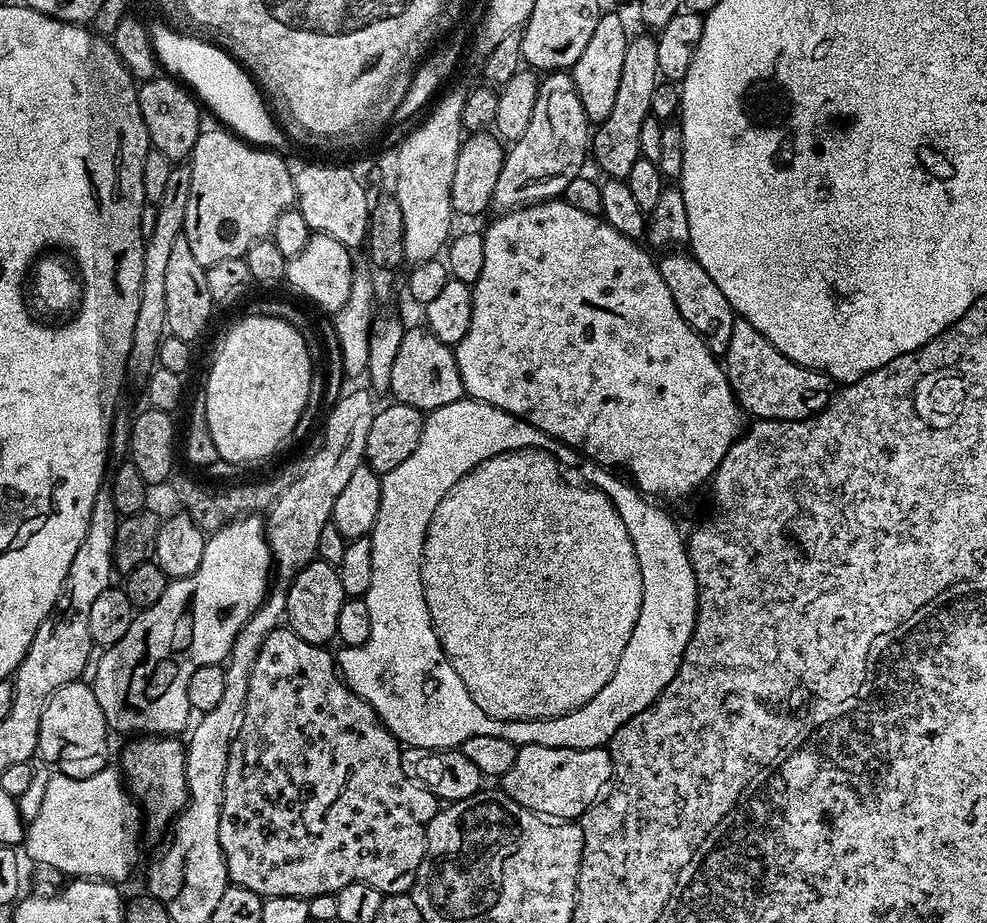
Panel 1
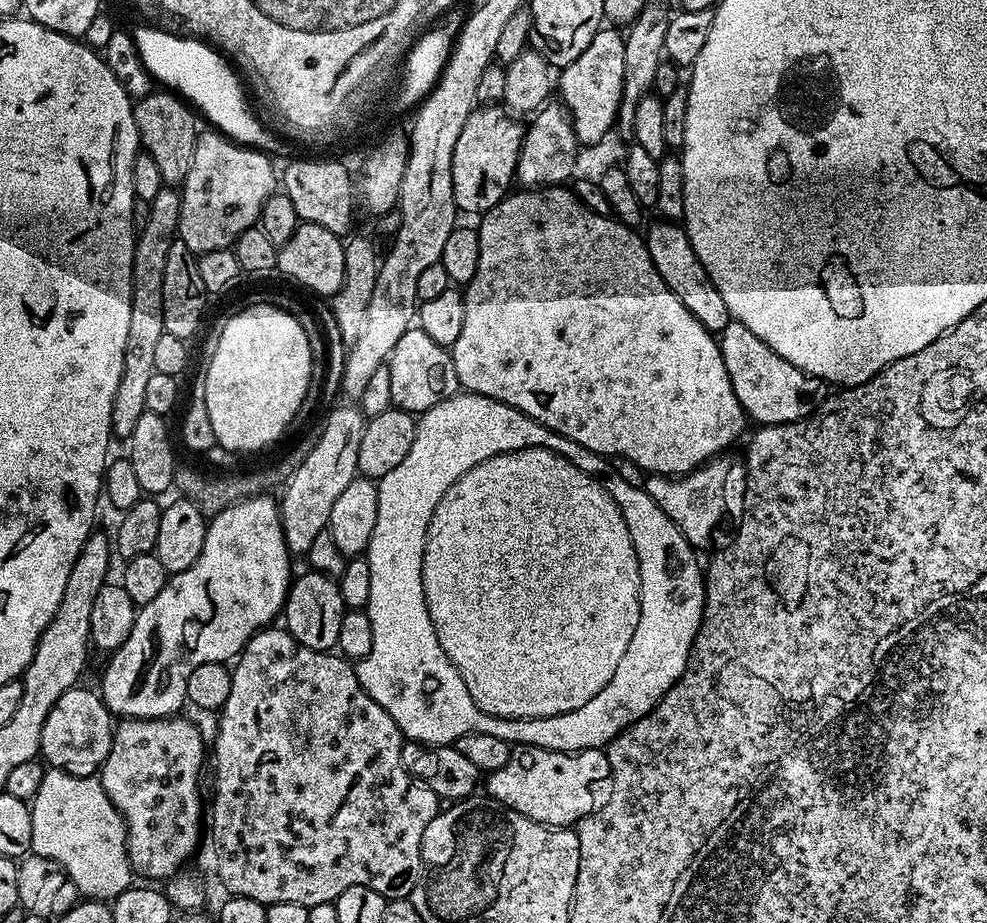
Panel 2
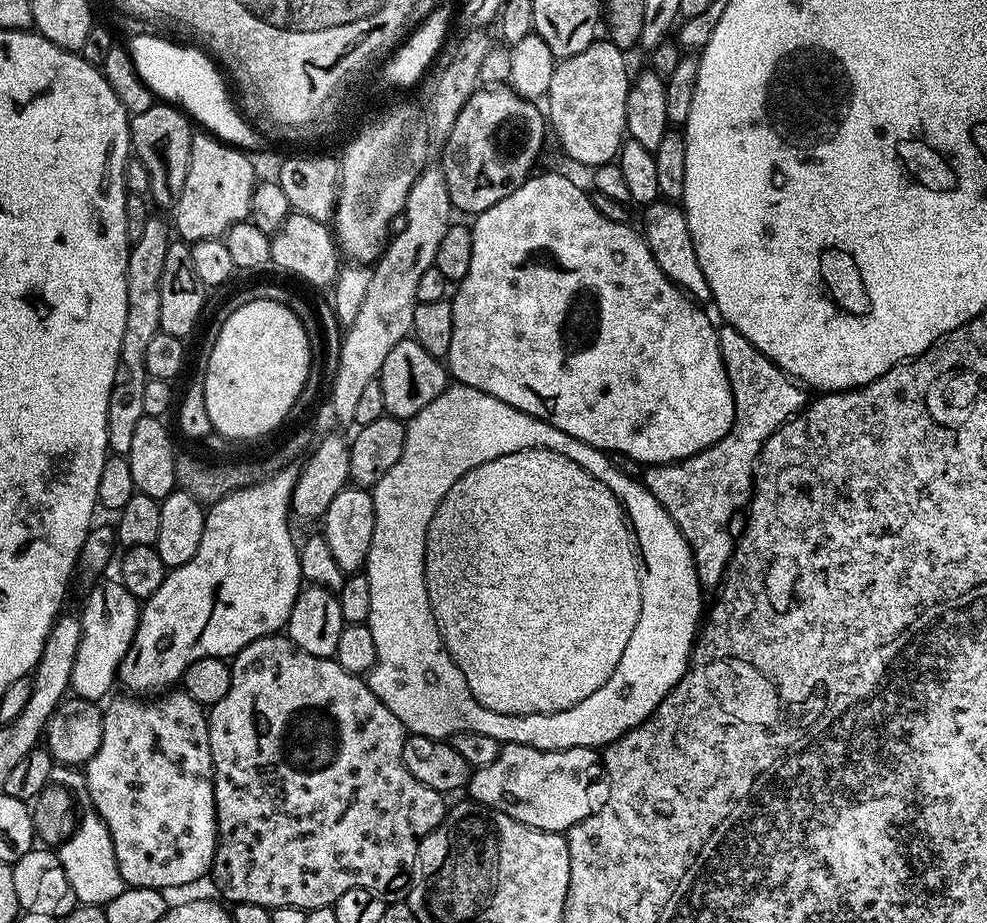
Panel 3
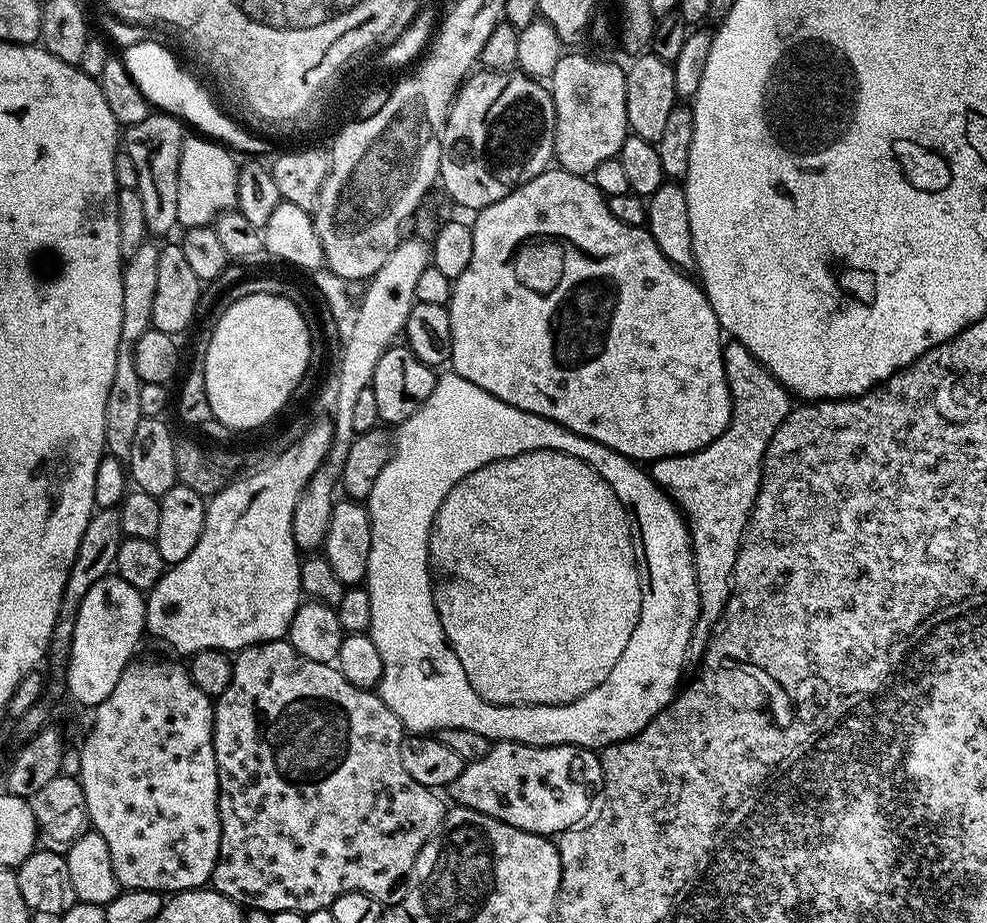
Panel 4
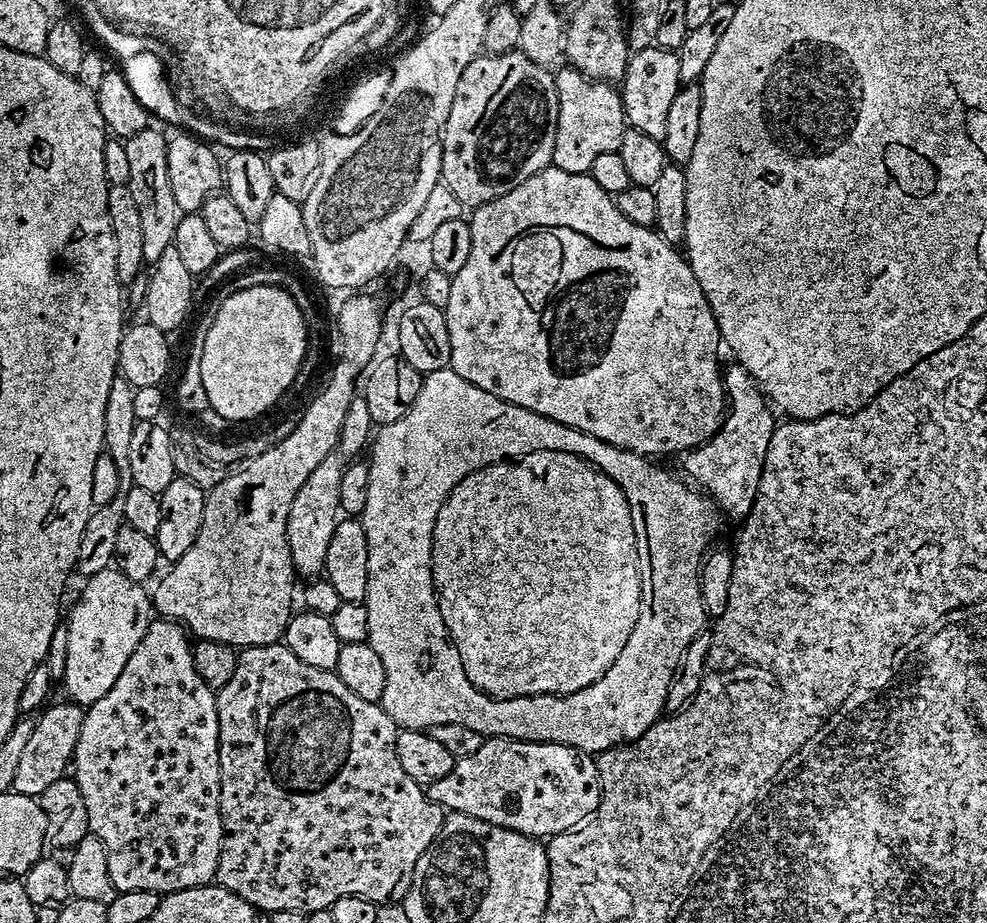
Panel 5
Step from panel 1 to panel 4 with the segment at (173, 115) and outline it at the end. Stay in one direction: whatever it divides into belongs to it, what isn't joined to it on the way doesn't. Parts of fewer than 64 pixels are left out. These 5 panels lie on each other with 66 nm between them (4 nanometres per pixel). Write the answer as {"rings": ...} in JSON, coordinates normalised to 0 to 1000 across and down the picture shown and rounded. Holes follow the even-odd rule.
{"rings":[[[155,120],[148,128],[144,128],[144,132],[139,134],[129,135],[124,143],[124,165],[125,168],[130,169],[136,176],[136,184],[140,189],[140,197],[138,198],[137,206],[141,210],[141,215],[144,217],[144,230],[145,236],[148,238],[148,245],[150,252],[153,257],[162,258],[158,256],[168,255],[174,247],[179,246],[179,234],[180,234],[180,171],[184,167],[184,154],[186,153],[188,146],[188,139],[182,130],[176,126],[171,126],[169,122],[164,120]]]}

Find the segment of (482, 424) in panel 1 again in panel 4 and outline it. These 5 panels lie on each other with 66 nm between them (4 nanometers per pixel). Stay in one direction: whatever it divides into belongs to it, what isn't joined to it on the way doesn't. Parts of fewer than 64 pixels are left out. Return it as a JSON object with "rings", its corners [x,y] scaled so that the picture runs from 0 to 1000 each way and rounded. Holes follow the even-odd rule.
{"rings":[[[451,403],[451,407],[443,406],[436,431],[432,431],[432,436],[428,436],[428,440],[400,465],[397,495],[387,505],[383,520],[379,522],[379,531],[375,531],[371,543],[373,564],[377,571],[371,636],[375,644],[375,688],[379,700],[383,700],[383,709],[387,709],[387,735],[383,742],[385,758],[399,769],[406,784],[417,795],[445,795],[450,789],[467,789],[480,791],[480,795],[488,795],[495,804],[516,802],[542,810],[581,806],[601,813],[611,813],[617,806],[645,797],[686,753],[690,740],[689,727],[695,724],[695,696],[699,696],[699,687],[709,664],[707,635],[703,631],[701,585],[697,581],[693,560],[677,534],[661,521],[653,508],[652,511],[648,508],[651,506],[647,502],[618,488],[618,483],[610,483],[590,470],[582,470],[582,466],[557,453],[525,444],[525,440],[517,440],[509,436],[509,431],[501,431],[501,427],[488,423],[488,418],[480,418],[480,414],[472,414],[472,410],[462,403]],[[541,488],[578,492],[598,504],[618,527],[618,531],[622,531],[636,555],[636,566],[640,570],[644,616],[648,620],[650,661],[646,678],[642,678],[642,687],[638,687],[638,696],[634,696],[634,704],[630,704],[630,713],[622,717],[622,726],[614,730],[614,739],[598,748],[598,752],[580,763],[497,763],[482,751],[480,743],[476,743],[472,726],[468,726],[468,717],[464,717],[464,709],[460,709],[448,683],[438,647],[438,622],[434,619],[434,580],[444,557],[444,548],[448,548],[448,540],[452,540],[452,535],[456,535],[456,531],[460,531],[472,514],[480,514],[480,509],[502,498],[521,496]]]}

